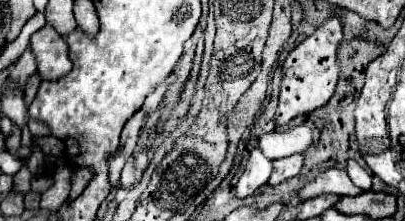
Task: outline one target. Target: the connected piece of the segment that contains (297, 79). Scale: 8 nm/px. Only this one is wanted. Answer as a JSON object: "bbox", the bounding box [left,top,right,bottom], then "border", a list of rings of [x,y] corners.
{"bbox":[274,16,342,126],"border":[[[336,16],[328,18],[322,26],[314,30],[312,36],[308,36],[304,42],[300,42],[284,60],[282,66],[282,82],[280,82],[280,96],[278,96],[278,108],[274,122],[284,126],[292,118],[308,114],[316,108],[322,108],[330,96],[334,94],[340,66],[336,60],[336,50],[342,40],[342,26]]]}

